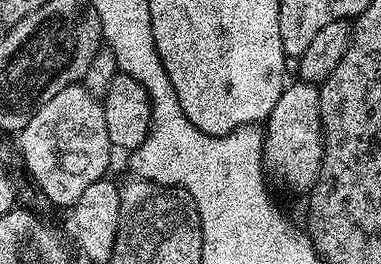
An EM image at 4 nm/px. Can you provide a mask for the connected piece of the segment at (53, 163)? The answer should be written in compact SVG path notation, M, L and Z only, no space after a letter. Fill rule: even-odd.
M72 84L55 98L48 100L43 107L27 122L27 126L19 133L21 139L21 156L25 159L25 168L33 175L32 183L40 188L50 205L72 209L79 202L83 190L91 186L91 182L102 179L109 168L109 152L111 145L107 138L107 122L103 118L103 103L89 93L81 84Z

